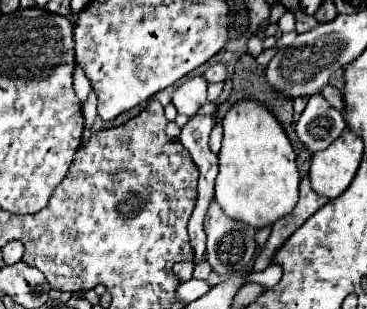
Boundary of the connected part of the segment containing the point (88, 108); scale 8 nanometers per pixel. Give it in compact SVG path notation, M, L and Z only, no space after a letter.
M91 90L87 102L82 106L82 113L84 117L84 126L87 129L92 128L97 117L97 97L94 90Z

